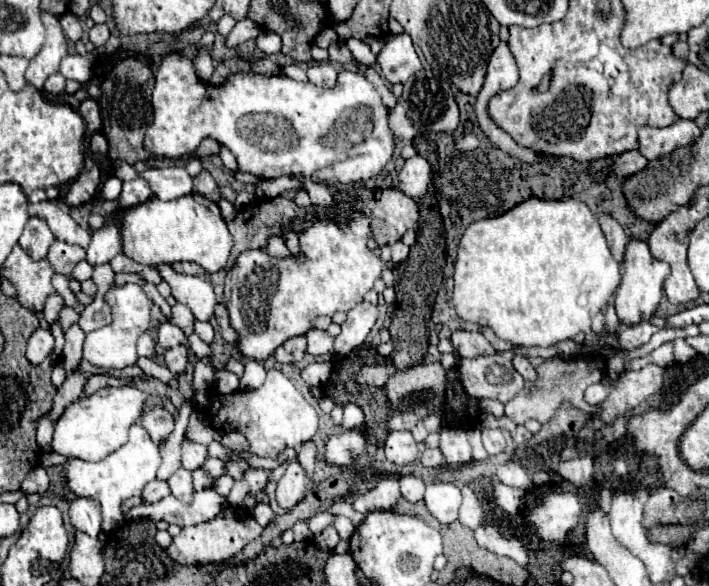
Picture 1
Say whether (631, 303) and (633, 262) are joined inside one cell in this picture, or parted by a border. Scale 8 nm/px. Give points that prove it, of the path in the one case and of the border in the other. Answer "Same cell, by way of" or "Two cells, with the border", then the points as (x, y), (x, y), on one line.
Same cell, by way of (632, 282)

